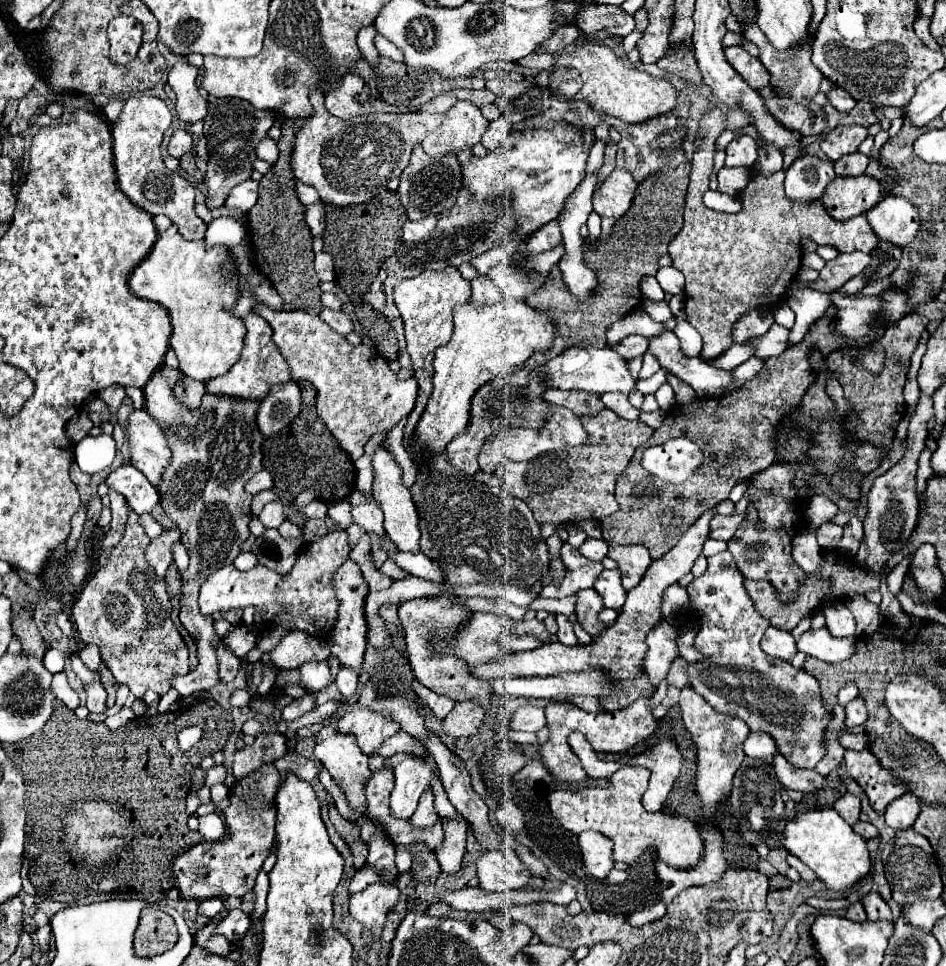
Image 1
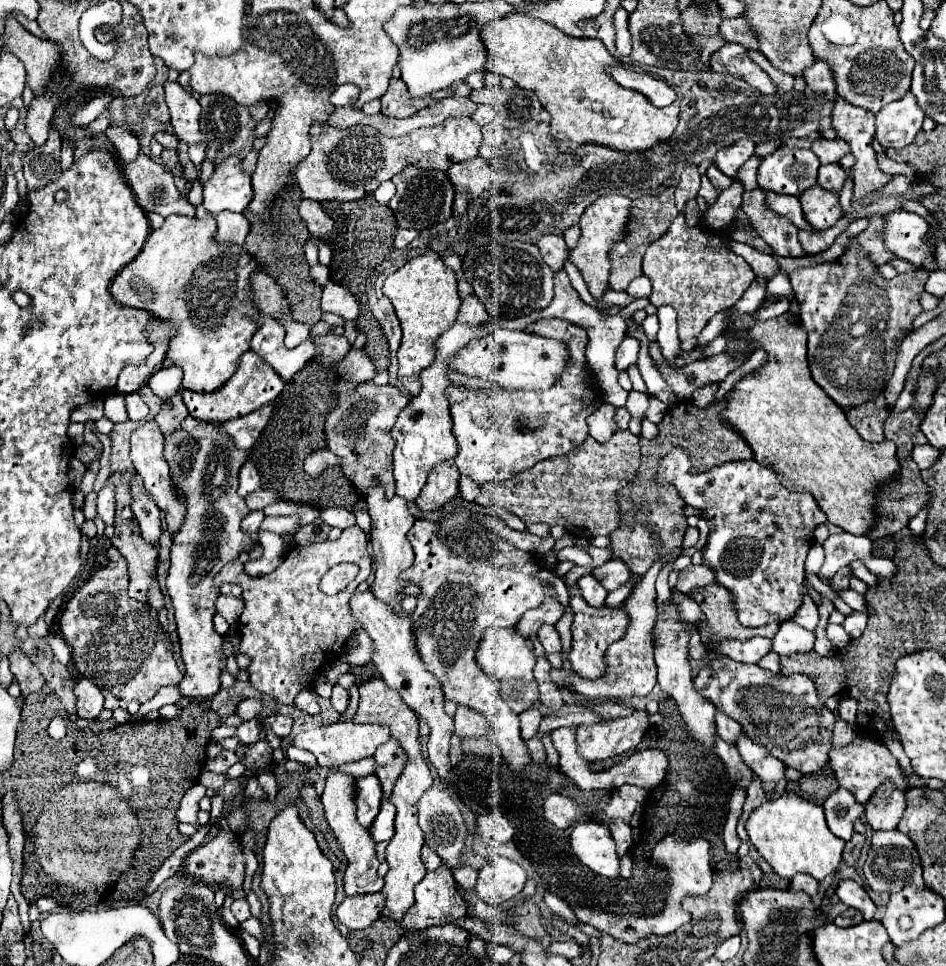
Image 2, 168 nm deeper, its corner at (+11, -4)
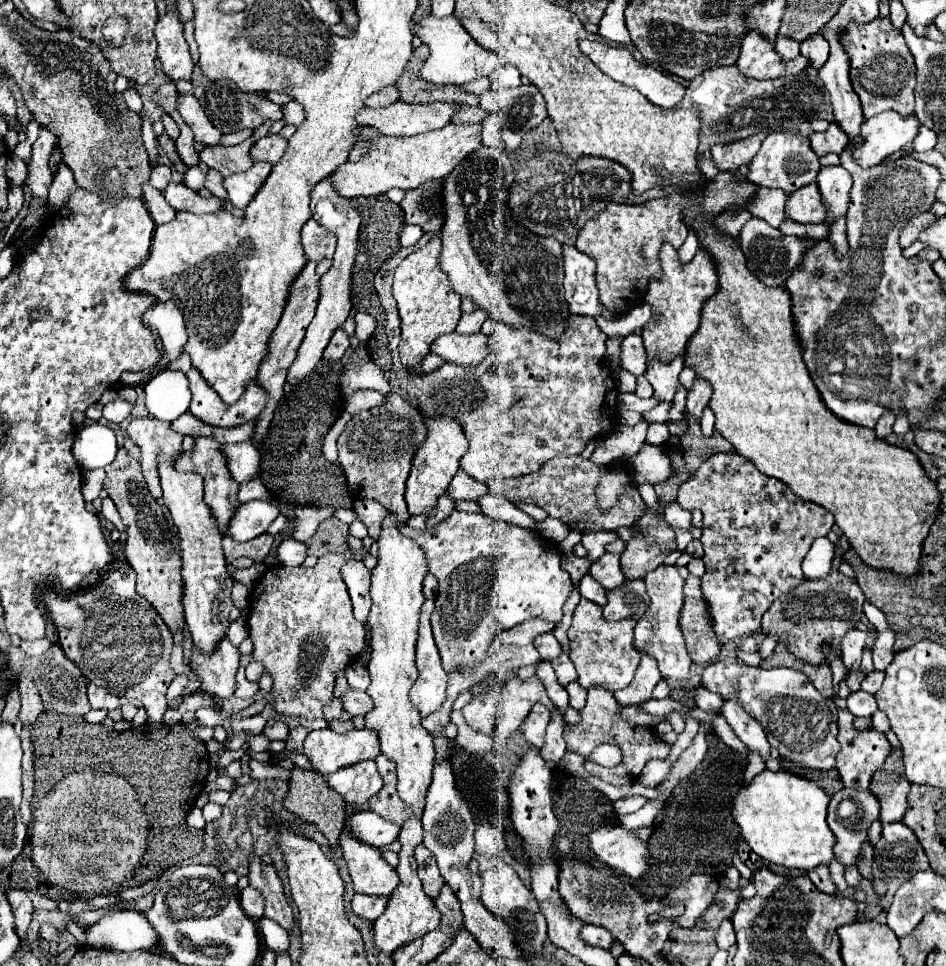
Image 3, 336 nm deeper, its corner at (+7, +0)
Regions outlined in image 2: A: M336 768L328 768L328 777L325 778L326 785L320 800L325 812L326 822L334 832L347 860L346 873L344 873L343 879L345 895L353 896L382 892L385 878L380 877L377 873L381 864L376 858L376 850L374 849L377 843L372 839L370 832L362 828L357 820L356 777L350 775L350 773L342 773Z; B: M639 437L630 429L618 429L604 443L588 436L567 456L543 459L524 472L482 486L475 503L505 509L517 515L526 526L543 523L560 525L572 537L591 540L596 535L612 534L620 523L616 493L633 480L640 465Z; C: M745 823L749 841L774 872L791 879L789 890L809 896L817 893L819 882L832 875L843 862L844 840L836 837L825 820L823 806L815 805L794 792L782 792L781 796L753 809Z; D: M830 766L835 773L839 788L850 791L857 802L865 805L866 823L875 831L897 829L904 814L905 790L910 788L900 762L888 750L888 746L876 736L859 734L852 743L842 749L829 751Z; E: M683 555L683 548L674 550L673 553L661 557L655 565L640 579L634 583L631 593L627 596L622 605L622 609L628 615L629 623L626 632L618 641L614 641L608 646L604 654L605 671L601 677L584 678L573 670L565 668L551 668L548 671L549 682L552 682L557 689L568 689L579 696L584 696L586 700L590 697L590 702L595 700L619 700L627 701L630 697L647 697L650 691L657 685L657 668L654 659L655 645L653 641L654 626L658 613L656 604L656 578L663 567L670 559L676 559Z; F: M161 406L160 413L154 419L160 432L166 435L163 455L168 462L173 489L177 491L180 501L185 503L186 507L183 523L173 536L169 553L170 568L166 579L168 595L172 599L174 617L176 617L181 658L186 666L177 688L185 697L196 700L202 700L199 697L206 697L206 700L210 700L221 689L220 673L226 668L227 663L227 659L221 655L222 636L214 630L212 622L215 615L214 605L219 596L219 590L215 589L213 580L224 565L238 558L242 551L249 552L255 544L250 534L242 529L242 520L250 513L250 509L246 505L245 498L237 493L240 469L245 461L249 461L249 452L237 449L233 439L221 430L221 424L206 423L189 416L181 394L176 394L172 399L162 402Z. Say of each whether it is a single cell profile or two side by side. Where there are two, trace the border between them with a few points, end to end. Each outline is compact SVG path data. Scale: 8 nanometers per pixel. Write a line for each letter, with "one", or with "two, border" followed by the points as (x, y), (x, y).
A: one
B: one
C: two, border (791, 878), (796, 873), (804, 873), (813, 876), (819, 881)
D: two, border (904, 790), (890, 782), (884, 783), (871, 795), (865, 804)
E: one
F: two, border (188, 416), (174, 431), (165, 434)

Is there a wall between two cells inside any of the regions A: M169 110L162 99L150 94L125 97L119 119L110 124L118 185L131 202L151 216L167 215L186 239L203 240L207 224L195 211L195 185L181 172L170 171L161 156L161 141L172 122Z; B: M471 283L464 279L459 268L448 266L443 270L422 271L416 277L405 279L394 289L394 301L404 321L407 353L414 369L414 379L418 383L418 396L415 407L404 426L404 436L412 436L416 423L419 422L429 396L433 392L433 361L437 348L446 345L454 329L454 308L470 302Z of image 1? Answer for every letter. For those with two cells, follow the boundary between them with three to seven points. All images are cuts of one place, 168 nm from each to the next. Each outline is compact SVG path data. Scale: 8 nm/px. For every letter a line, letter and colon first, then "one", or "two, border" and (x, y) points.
A: one
B: one

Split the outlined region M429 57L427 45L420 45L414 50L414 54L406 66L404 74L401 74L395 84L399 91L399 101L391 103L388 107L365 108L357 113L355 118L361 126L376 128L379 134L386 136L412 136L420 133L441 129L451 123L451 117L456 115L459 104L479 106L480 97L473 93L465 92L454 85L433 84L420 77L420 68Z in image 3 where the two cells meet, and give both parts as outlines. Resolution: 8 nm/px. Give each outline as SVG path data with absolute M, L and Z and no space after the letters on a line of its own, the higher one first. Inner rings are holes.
M422 44L414 50L404 74L401 74L395 84L400 93L400 101L408 104L431 104L435 102L470 106L479 106L481 104L479 96L465 92L459 86L433 84L422 79L420 77L420 68L428 57L429 48L427 45Z
M399 100L388 107L361 109L355 120L361 126L376 128L382 135L412 136L445 127L457 108L454 103L408 104Z

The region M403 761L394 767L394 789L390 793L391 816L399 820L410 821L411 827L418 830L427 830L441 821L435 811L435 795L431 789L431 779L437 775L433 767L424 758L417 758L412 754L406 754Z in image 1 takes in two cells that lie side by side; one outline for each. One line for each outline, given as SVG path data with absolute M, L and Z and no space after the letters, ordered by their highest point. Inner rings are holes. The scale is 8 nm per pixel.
M406 754L403 761L394 767L394 789L390 793L391 816L409 820L415 813L423 792L430 789L431 779L437 775L424 758Z
M431 788L423 792L415 813L408 820L413 829L427 830L441 821L437 811L435 811L435 803L433 801L435 801L435 795L433 795Z

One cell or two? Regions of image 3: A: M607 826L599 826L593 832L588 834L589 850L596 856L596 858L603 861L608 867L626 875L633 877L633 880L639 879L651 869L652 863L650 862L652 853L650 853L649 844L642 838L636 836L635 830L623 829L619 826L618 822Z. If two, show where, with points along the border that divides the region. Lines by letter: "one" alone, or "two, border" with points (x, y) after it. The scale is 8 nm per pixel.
A: one

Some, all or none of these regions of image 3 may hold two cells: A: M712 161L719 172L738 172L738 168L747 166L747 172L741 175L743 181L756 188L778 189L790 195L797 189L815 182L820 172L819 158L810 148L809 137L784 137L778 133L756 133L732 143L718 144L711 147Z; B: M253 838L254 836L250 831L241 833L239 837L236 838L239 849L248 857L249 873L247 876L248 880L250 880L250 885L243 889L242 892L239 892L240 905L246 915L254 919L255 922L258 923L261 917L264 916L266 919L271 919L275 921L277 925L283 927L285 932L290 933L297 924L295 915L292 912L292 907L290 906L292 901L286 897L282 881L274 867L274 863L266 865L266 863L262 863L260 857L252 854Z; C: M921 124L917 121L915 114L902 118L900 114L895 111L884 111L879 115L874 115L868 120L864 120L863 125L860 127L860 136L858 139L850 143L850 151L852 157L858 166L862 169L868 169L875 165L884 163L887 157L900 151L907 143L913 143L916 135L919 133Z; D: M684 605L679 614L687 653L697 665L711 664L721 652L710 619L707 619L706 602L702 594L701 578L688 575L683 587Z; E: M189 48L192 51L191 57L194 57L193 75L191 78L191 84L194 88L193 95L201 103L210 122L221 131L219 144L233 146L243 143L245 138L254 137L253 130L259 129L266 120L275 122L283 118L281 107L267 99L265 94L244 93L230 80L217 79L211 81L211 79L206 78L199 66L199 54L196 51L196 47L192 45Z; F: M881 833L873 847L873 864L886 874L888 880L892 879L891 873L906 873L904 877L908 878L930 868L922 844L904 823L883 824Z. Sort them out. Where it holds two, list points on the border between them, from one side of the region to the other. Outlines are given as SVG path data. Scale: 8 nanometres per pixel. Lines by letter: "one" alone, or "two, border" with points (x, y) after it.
A: two, border (767, 134), (758, 150), (747, 165)
B: two, border (249, 885), (255, 888), (263, 897), (263, 915)
C: one
D: one
E: two, border (252, 130), (245, 127), (221, 134)
F: one

